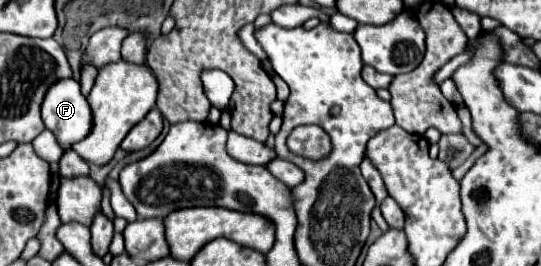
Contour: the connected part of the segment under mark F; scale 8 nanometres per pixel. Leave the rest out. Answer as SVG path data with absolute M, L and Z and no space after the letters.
M74 79L56 81L44 97L42 119L46 129L54 131L62 149L70 149L72 143L84 139L90 133L90 107L80 93L80 83Z

